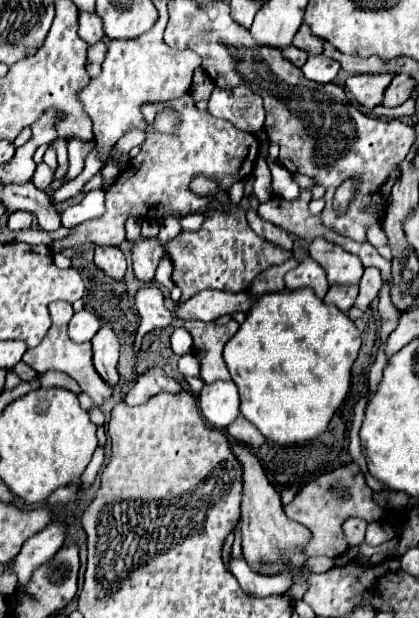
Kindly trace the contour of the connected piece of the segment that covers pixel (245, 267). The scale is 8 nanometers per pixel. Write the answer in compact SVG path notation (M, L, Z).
M235 208L233 212L227 210L207 210L205 212L205 220L201 224L201 228L197 232L185 232L181 230L177 238L169 240L167 244L161 244L159 238L139 238L133 248L131 248L131 258L133 258L133 272L136 278L144 283L148 283L154 279L154 273L159 266L159 260L167 256L171 260L173 272L171 272L171 280L173 284L177 284L183 292L181 300L191 298L193 294L201 292L201 290L223 290L223 292L245 292L249 290L251 282L255 280L257 274L261 274L265 268L273 266L273 264L283 264L285 260L289 260L289 256L293 256L289 250L279 248L263 238L259 238L247 224L245 220L245 210L243 208Z

